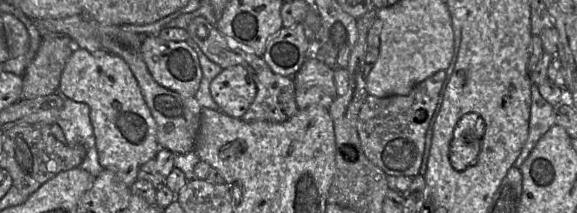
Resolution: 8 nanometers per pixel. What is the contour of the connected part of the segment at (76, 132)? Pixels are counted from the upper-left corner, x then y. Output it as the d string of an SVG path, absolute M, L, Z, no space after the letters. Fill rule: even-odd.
M65 96L62 98L64 104L56 123L63 130L67 144L82 144L86 148L85 159L79 167L96 177L104 168L98 161L90 107L84 102L75 102Z

